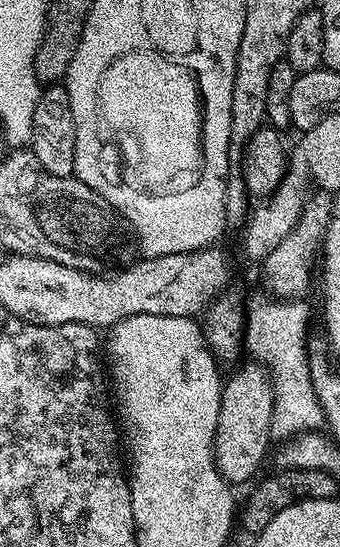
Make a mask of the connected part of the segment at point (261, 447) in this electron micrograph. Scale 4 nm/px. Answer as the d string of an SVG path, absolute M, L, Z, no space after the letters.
M257 362L247 363L243 368L236 369L230 380L228 376L222 385L220 418L214 431L214 465L231 486L242 484L245 480L253 481L259 475L258 467L261 466L270 444L272 448L270 422L273 412L273 390L270 377L263 365Z

